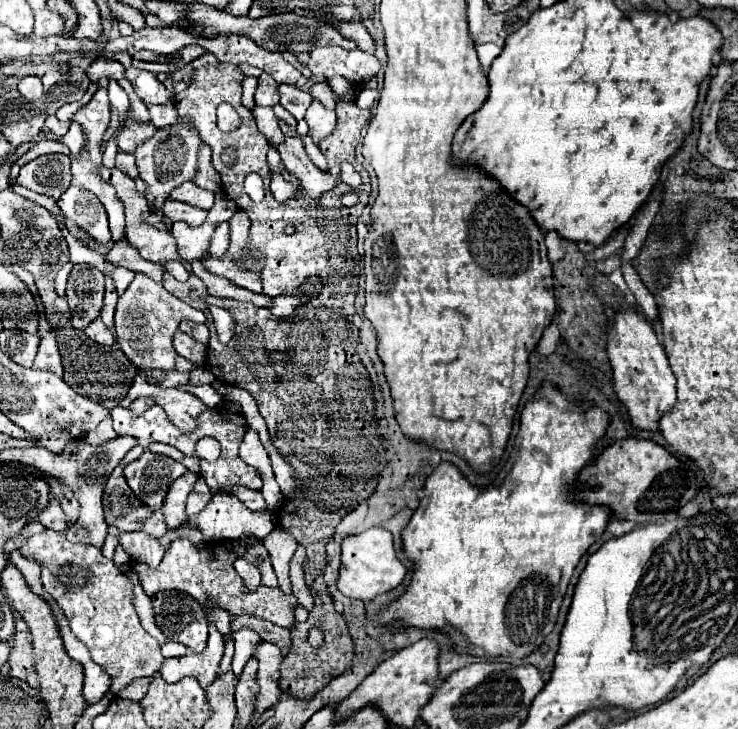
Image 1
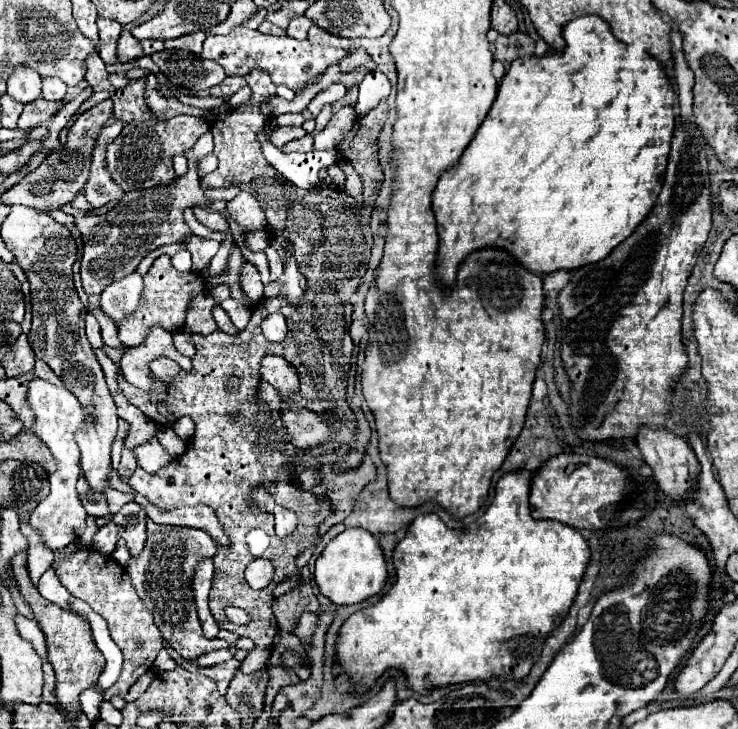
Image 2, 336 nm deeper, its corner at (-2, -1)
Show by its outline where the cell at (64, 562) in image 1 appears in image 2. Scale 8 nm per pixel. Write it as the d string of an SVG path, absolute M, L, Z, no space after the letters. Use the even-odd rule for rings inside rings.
M82 549L68 557L58 553L56 561L54 561L54 569L56 569L60 583L70 591L70 595L86 601L98 615L102 615L106 619L114 643L124 653L124 665L122 665L122 673L120 673L116 685L112 685L112 689L108 689L104 693L103 700L110 701L114 695L124 697L128 693L128 689L134 685L134 681L140 675L144 675L146 671L150 671L158 651L164 647L160 629L154 625L152 615L148 613L148 609L142 605L140 597L136 595L136 589L128 577L126 569L122 565L118 565L116 559L104 557L102 553L96 553L94 549Z

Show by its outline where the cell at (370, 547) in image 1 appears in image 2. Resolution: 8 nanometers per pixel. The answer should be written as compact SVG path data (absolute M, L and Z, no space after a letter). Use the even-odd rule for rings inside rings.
M346 529L336 535L316 559L314 581L334 605L354 605L376 595L386 583L386 561L374 535L366 529Z

